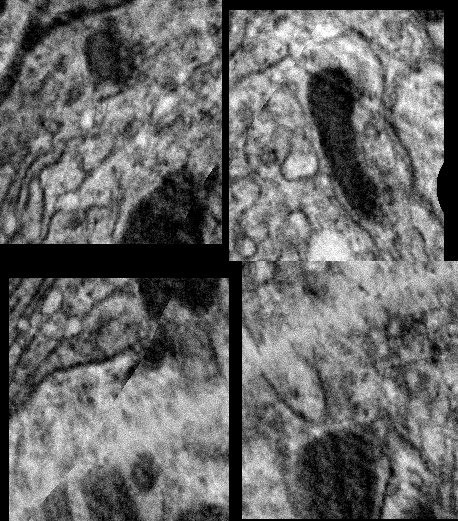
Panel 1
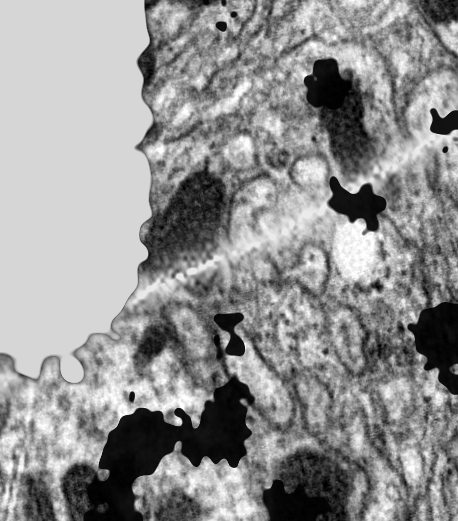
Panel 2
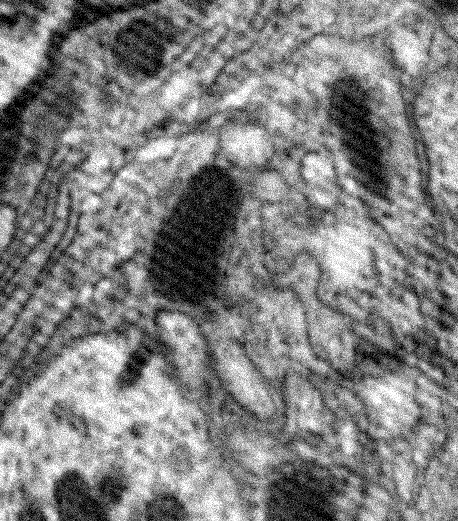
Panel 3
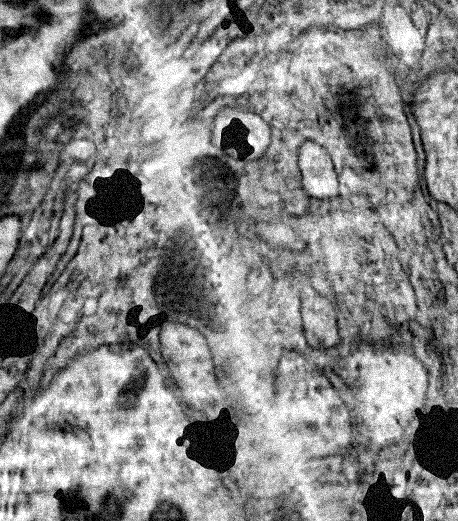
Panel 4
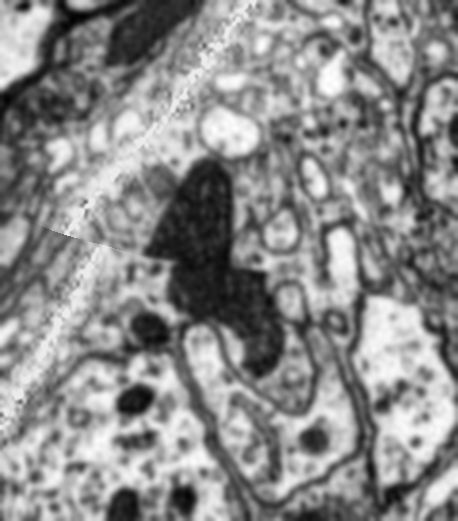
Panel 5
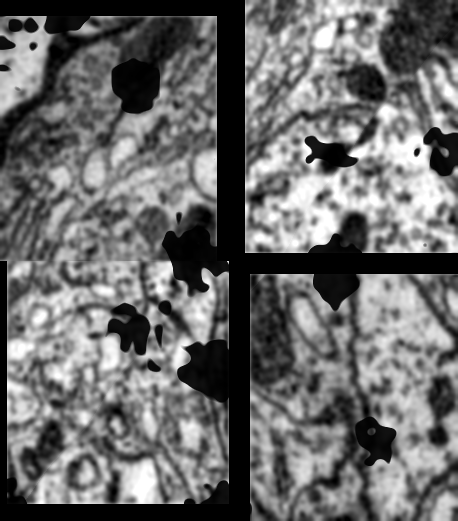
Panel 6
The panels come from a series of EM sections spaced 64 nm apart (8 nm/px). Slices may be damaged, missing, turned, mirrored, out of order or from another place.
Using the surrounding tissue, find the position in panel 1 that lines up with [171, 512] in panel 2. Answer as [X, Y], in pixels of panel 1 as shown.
[191, 518]

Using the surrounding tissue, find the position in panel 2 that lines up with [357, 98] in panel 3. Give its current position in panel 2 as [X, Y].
[349, 104]

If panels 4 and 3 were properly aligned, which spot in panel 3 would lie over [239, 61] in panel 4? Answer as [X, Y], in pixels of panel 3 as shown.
[243, 72]

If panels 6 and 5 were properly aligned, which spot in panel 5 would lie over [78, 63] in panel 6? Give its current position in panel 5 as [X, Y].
[79, 37]

